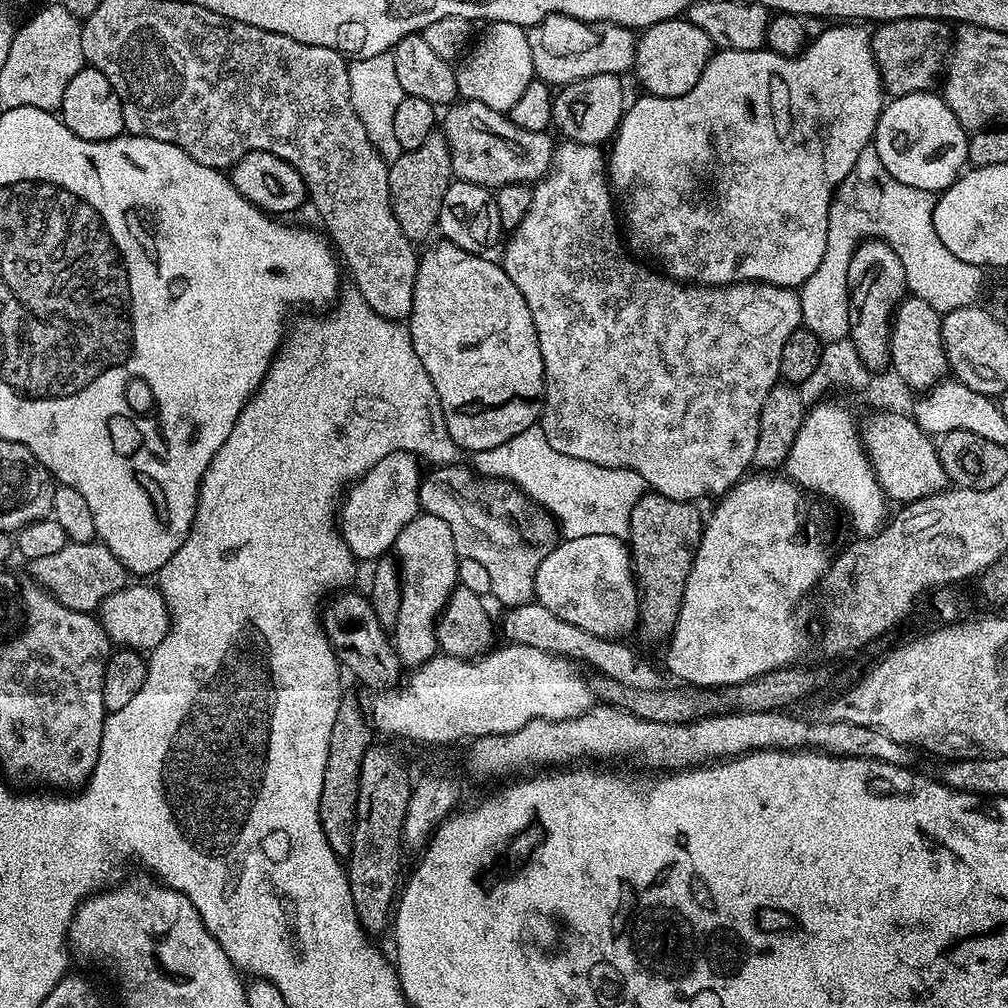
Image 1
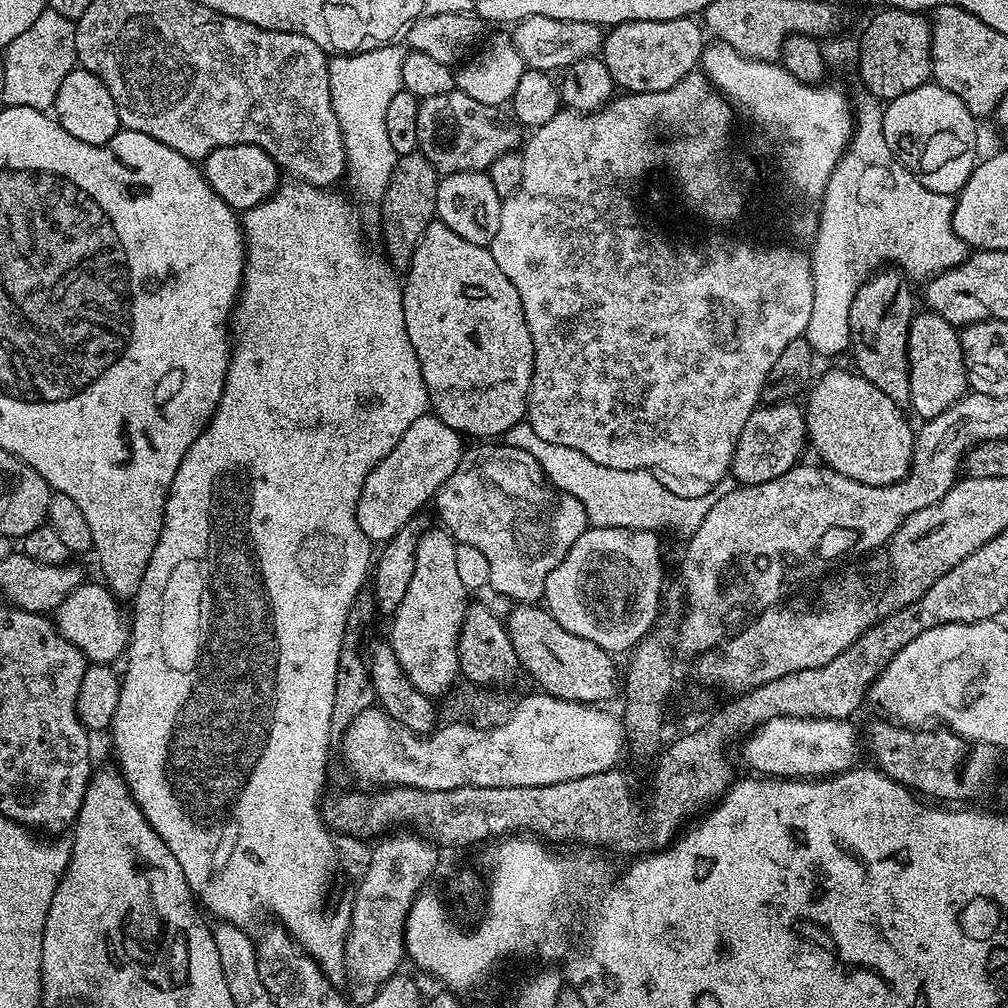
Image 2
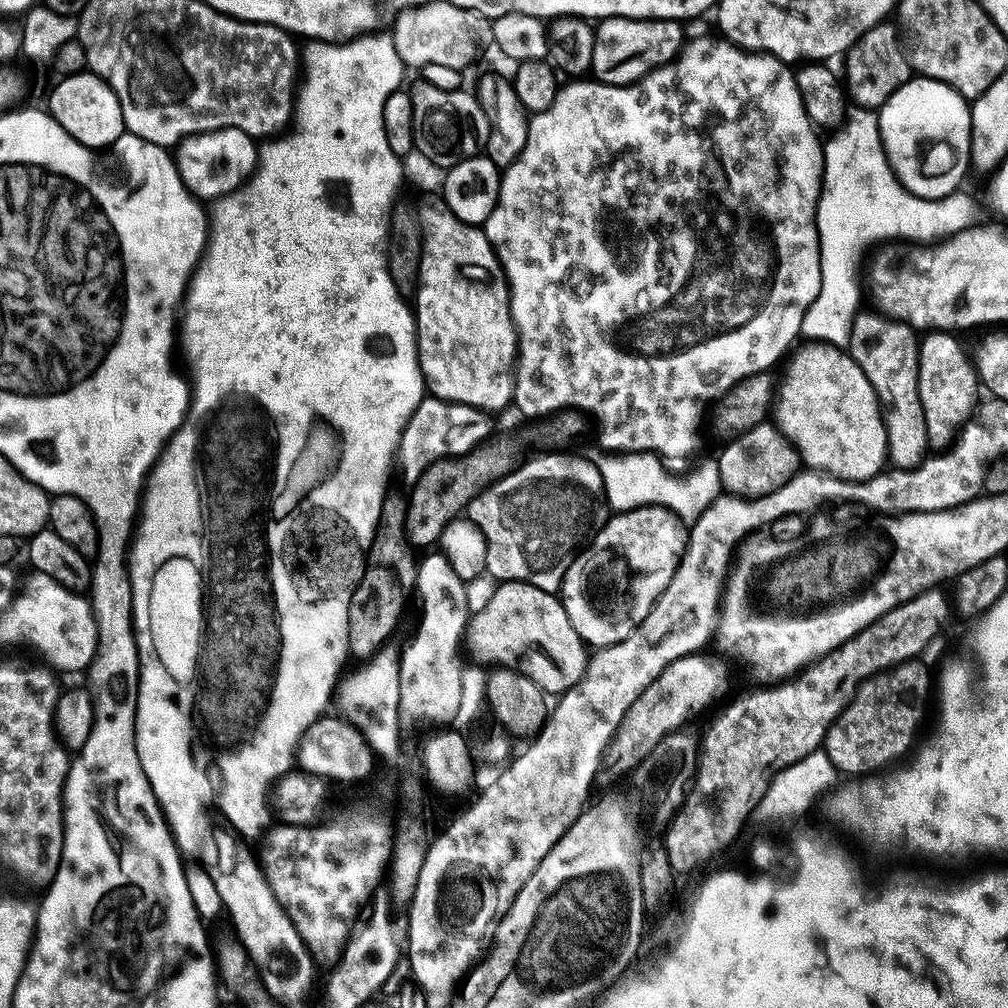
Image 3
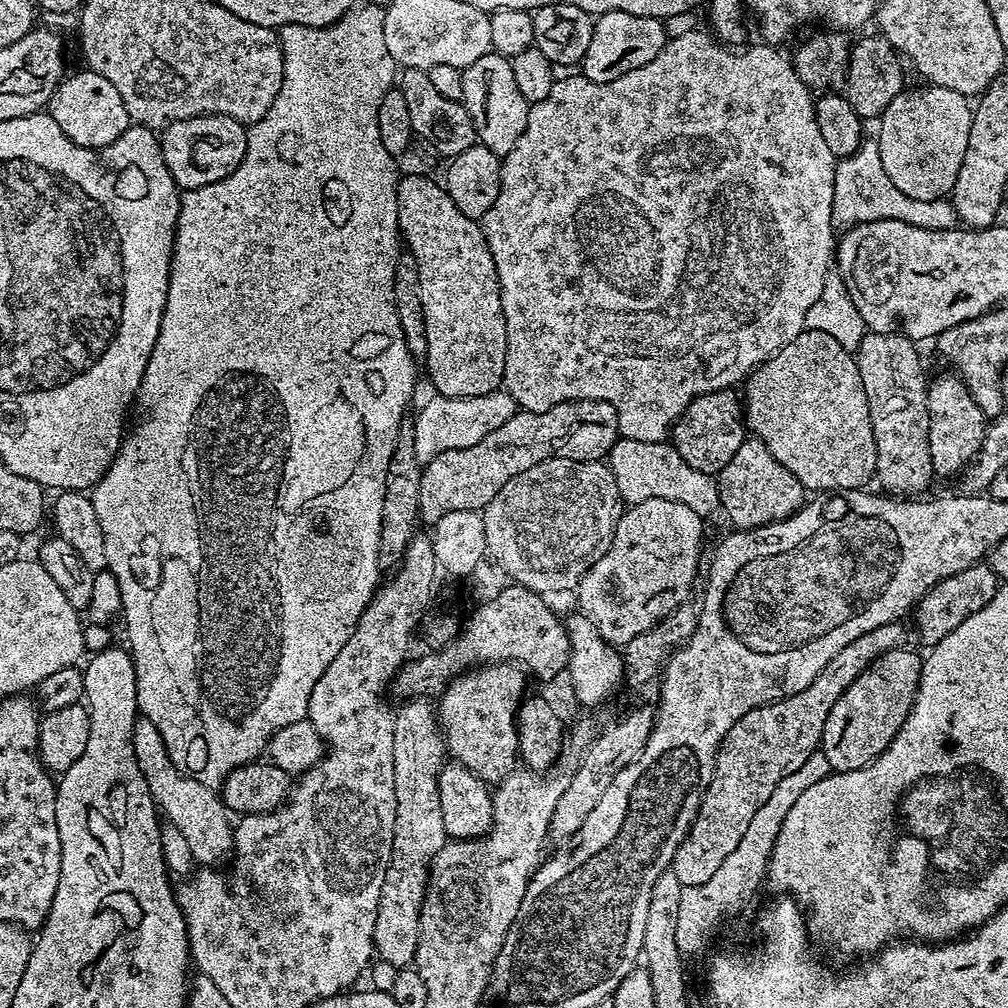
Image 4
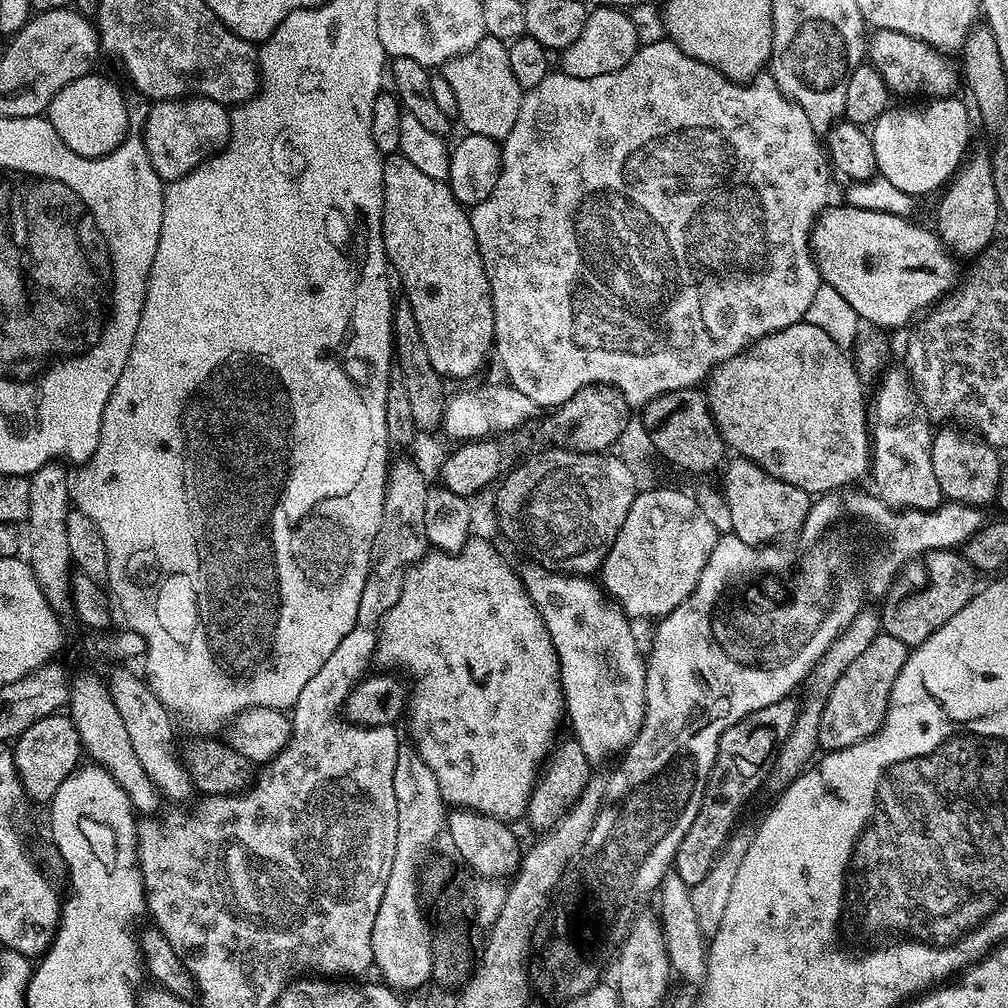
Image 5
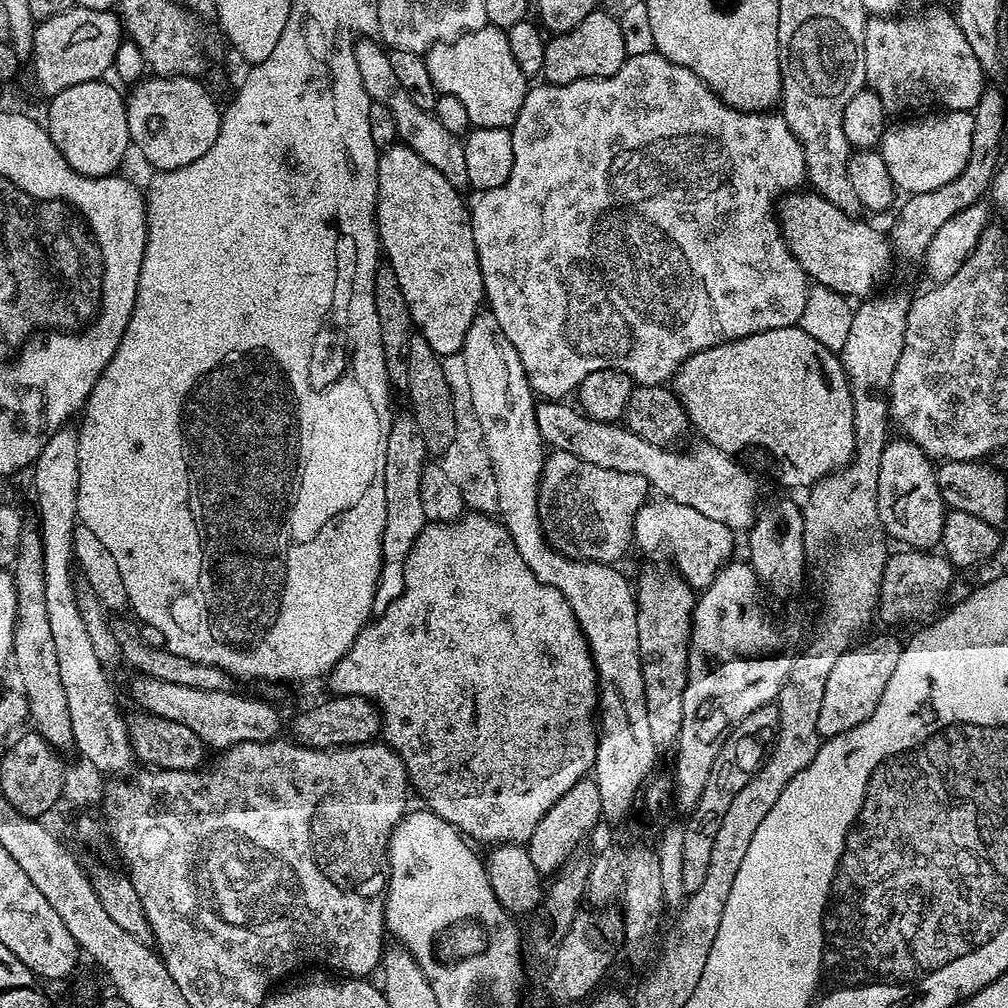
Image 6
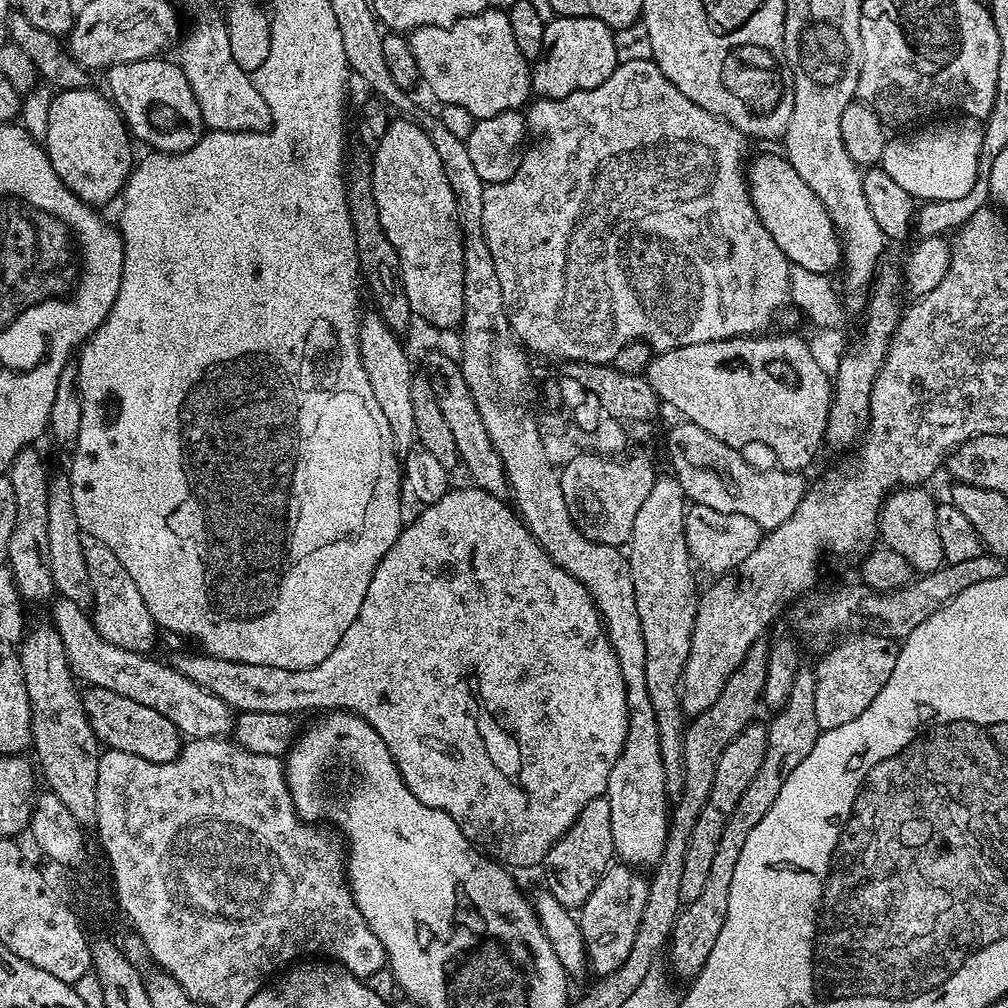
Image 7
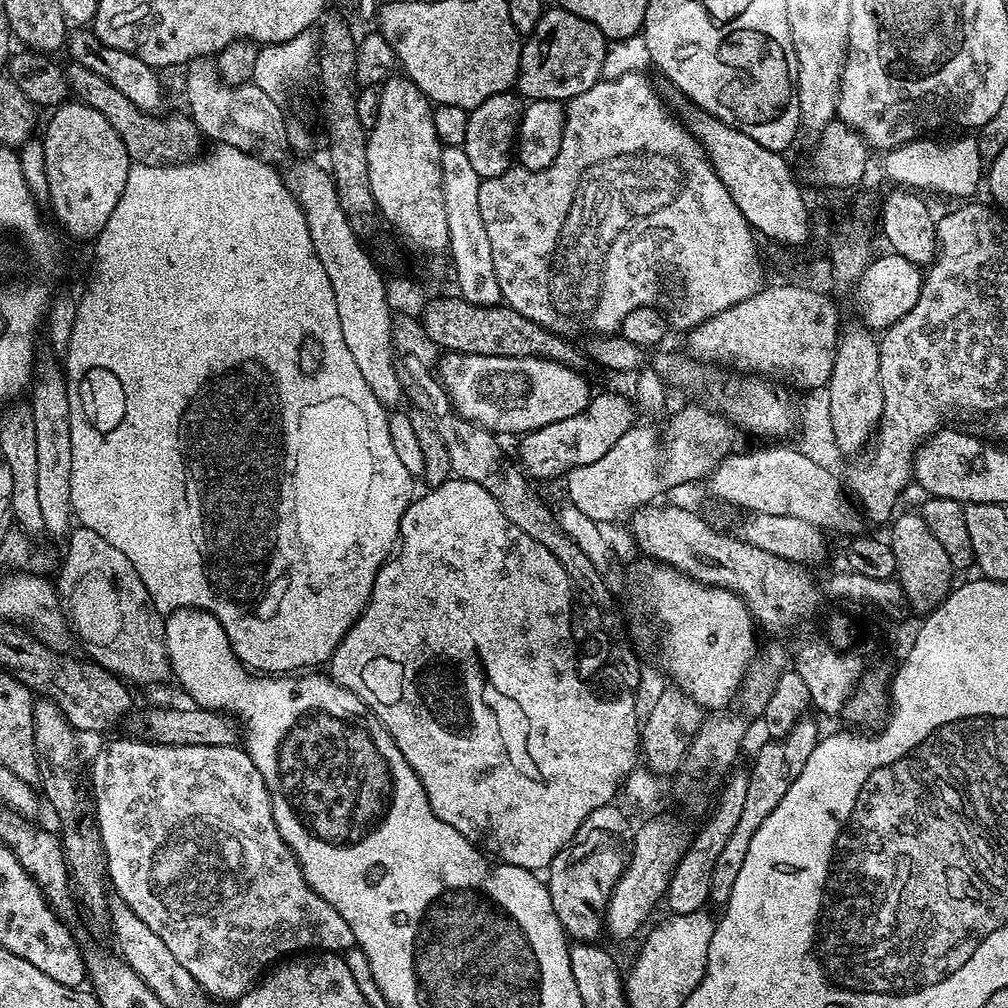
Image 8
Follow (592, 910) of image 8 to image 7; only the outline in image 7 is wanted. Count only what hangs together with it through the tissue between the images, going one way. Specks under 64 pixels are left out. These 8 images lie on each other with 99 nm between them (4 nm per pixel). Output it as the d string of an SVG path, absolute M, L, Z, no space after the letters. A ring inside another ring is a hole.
M605 795L586 802L586 806L576 818L576 822L566 830L566 834L544 856L542 871L544 871L543 887L562 906L579 910L590 898L594 886L598 886L600 877L608 871L614 860L611 838L610 802Z

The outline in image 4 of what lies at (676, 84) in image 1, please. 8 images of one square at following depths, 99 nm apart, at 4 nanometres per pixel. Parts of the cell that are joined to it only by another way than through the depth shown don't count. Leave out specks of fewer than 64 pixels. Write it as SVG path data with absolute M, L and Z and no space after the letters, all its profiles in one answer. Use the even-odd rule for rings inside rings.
M602 12L595 17L590 46L582 61L582 75L590 82L614 82L638 66L646 66L668 43L663 19L654 16L635 16L625 12Z

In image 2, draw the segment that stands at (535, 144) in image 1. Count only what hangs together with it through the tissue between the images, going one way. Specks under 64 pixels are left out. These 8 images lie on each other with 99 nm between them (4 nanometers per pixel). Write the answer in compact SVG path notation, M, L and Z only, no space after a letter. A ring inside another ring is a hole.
M459 90L421 100L418 106L418 151L440 174L487 172L500 155L521 143L521 129L511 123L503 124L496 115L497 109L474 102L470 94L462 94Z

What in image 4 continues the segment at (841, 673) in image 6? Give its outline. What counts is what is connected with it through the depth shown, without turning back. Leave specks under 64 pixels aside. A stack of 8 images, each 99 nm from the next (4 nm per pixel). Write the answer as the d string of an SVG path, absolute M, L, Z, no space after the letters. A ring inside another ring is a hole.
M905 646L903 648L895 648L890 650L886 654L879 656L877 660L872 660L870 666L866 670L862 670L862 674L858 674L858 678L854 678L854 682L850 682L850 686L846 686L846 690L838 698L838 702L834 702L834 706L830 710L830 714L826 718L826 726L822 730L822 738L820 739L819 751L824 752L827 762L832 772L849 772L850 770L856 770L862 766L868 764L875 758L880 756L890 746L890 742L898 734L898 730L902 726L902 722L908 717L908 712L912 709L912 703L916 697L916 691L920 685L920 671L924 665L921 653L911 652L911 647Z

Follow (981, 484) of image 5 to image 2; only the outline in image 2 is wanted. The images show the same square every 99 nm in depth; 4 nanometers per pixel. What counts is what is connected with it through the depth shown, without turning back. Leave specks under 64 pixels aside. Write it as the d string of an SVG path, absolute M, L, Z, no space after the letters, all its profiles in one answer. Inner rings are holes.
M921 310L912 317L912 325L908 327L908 378L908 404L921 421L950 410L969 391L960 332L936 312Z

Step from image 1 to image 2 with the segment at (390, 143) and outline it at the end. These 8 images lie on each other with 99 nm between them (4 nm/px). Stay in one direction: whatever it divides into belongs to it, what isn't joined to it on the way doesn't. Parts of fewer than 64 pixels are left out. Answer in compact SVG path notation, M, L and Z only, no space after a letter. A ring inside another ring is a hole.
M389 42L369 52L336 54L328 61L332 105L348 152L346 180L360 188L362 195L372 198L384 193L398 159L386 135L386 106L402 90L402 62L406 52L398 45Z

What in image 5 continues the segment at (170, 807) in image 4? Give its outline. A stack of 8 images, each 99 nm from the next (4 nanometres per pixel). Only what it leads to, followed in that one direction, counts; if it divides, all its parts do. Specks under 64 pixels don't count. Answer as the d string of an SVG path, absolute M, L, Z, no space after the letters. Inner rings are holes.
M117 665L110 678L108 677L109 699L122 717L122 724L129 735L130 746L134 749L134 754L138 757L147 777L157 788L163 799L174 802L184 802L195 793L192 779L188 769L184 767L180 759L178 748L172 742L174 738L173 717L167 708L158 702L153 690L147 681L141 676L137 676L125 665Z

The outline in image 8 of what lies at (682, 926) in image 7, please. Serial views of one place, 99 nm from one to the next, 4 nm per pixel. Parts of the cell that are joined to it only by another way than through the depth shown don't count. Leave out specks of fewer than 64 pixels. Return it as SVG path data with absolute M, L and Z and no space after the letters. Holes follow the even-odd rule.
M801 718L784 736L769 739L769 744L764 744L756 752L756 761L748 772L748 785L746 786L746 802L742 805L742 814L738 818L738 826L734 826L734 834L730 834L730 842L726 842L726 847L722 850L718 863L714 866L714 878L710 878L711 903L723 906L728 903L730 894L734 890L734 882L738 879L738 870L742 870L742 862L746 858L746 850L750 850L750 838L770 818L770 810L782 802L786 790L802 774L802 766L806 766L806 761L810 759L810 754L814 754L814 746L820 740L822 729L809 718Z

